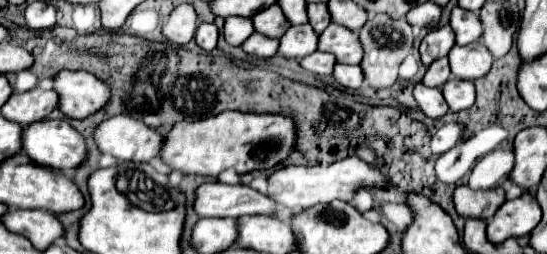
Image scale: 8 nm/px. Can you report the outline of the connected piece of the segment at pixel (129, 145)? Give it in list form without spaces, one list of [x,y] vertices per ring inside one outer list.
[[[113,116],[107,118],[103,122],[99,122],[93,128],[93,140],[99,148],[99,152],[103,154],[111,154],[117,160],[131,160],[131,162],[147,162],[151,158],[155,158],[159,154],[159,142],[161,142],[161,134],[153,132],[151,128],[147,128],[143,122],[133,120],[131,116]]]

